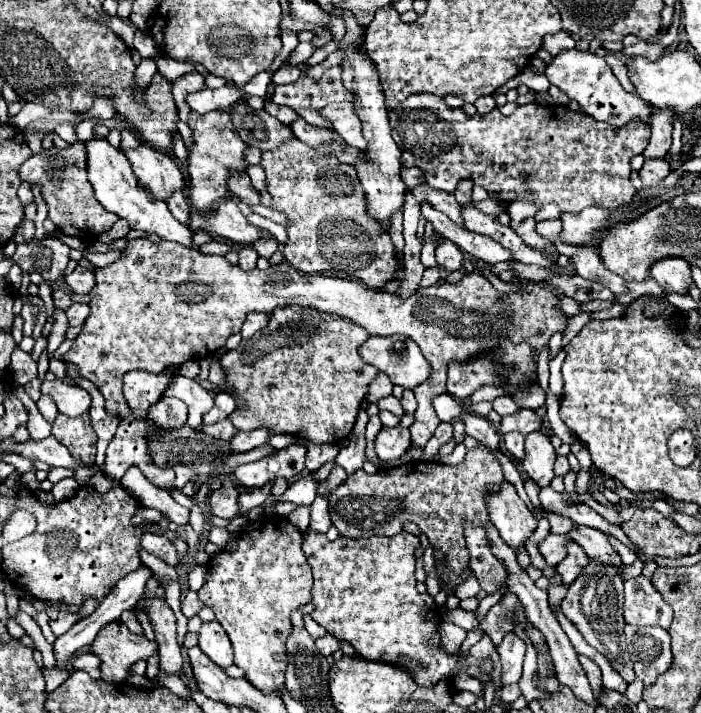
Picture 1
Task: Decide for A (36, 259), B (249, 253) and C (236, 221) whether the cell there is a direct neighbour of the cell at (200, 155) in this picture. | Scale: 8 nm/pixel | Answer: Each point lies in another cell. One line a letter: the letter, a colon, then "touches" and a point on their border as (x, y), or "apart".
A: apart
B: apart
C: touches (210, 213)

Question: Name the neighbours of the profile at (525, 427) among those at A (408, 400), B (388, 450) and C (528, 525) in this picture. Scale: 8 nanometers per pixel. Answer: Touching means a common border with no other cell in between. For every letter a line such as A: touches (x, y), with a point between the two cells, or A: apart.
A: apart
B: apart
C: apart

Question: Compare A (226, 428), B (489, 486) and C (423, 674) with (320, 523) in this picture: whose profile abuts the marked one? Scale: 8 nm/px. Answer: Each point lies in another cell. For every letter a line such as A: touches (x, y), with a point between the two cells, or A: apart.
A: apart
B: touches (328, 510)
C: touches (316, 531)

